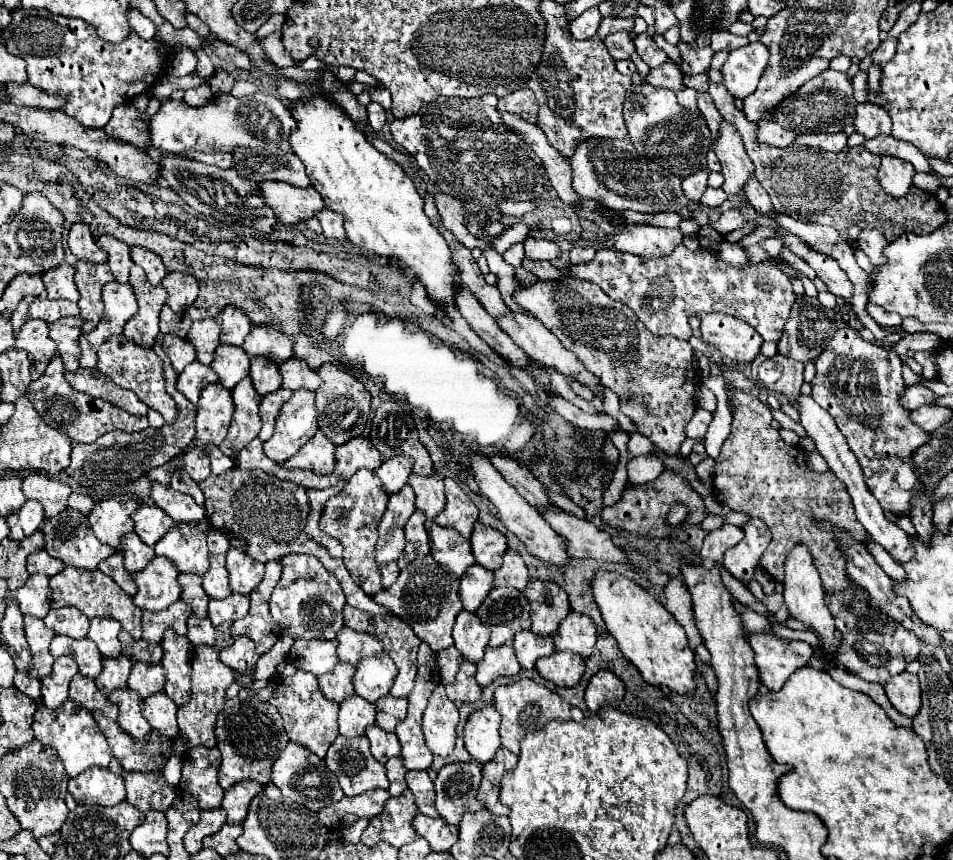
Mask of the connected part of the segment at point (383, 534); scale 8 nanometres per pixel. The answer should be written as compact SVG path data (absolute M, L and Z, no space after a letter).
M410 485L390 495L388 509L378 525L380 539L376 543L376 563L382 571L382 585L390 587L398 577L398 557L404 551L404 523L416 511L414 491Z

